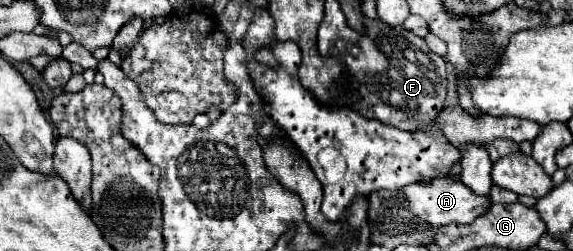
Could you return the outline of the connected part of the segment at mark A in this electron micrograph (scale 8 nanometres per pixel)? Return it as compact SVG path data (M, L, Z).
M449 175L433 177L429 181L415 181L407 187L403 187L401 193L407 203L407 209L415 217L429 223L431 227L441 227L441 225L449 225L449 223L471 223L475 217L485 213L485 209L489 209L489 205L491 205L489 197L477 197L467 185L461 185L461 181L457 181Z

